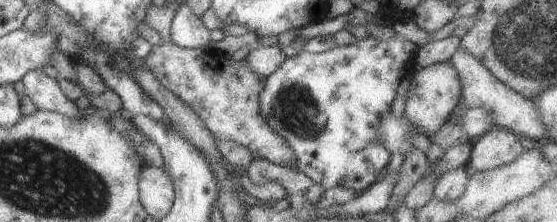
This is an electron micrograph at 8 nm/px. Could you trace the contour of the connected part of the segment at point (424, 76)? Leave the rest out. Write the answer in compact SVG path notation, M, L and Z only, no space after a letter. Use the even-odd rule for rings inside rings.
M449 62L437 63L416 70L405 96L404 113L407 121L413 125L414 129L417 129L419 134L429 138L449 119L453 109L461 101L459 75Z

